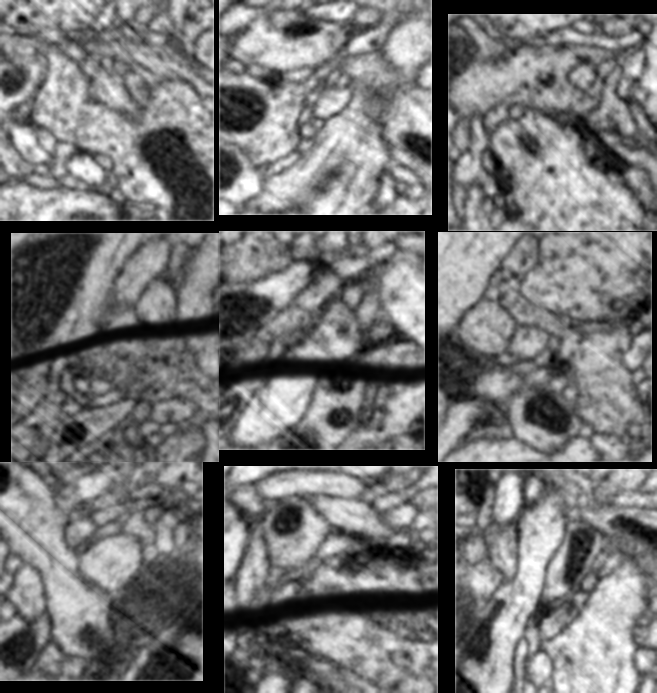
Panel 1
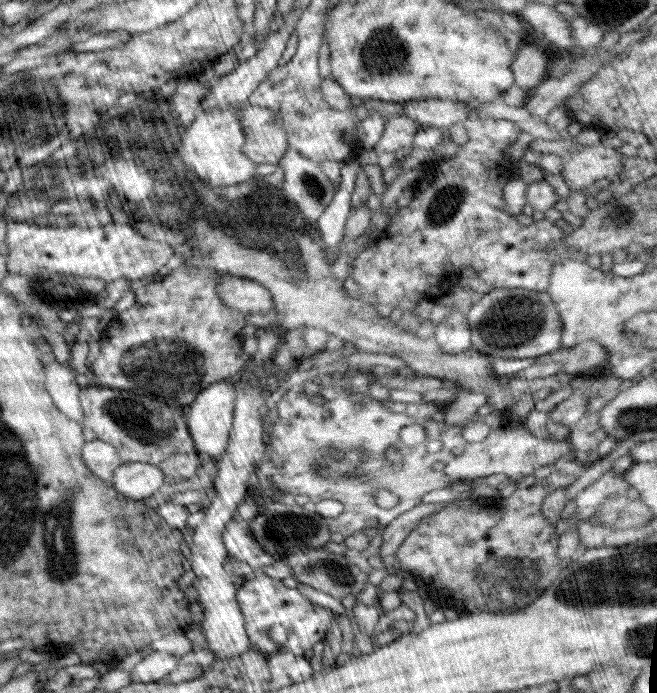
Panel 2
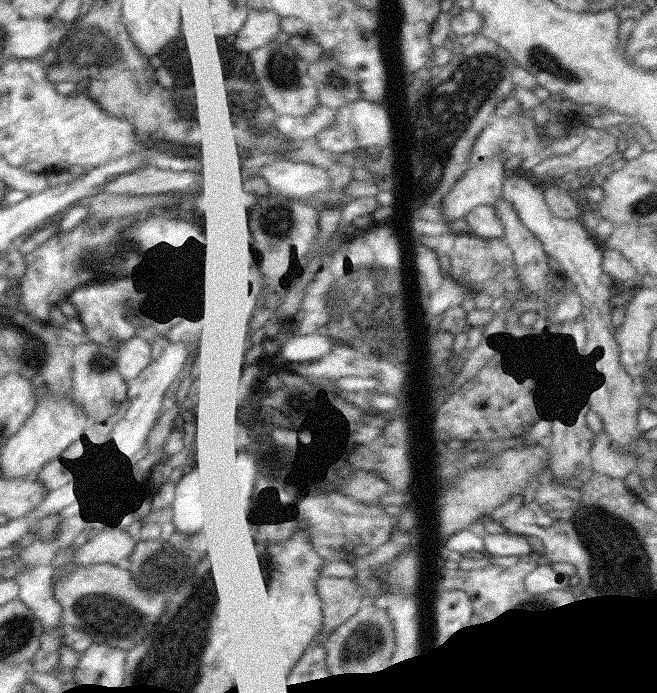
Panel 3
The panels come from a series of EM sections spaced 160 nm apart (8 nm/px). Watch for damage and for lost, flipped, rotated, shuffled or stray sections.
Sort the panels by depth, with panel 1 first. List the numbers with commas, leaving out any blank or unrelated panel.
1, 3, 2

